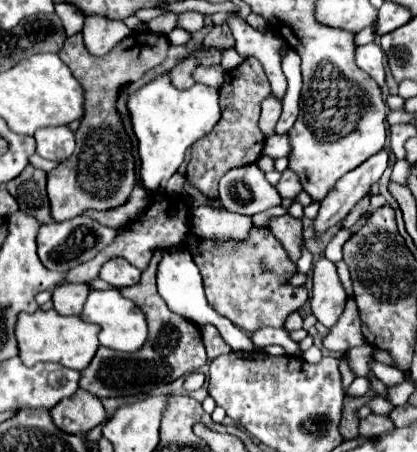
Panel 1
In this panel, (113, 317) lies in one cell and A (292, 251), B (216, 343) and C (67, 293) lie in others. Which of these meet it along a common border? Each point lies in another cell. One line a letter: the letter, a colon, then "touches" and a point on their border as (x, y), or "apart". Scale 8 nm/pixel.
A: apart
B: apart
C: touches (84, 302)

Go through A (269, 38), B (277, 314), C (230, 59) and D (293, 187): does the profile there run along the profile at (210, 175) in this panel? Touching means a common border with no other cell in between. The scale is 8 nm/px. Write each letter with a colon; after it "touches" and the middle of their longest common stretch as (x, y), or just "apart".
A: touches (263, 70)
B: apart
C: touches (236, 66)
D: apart

